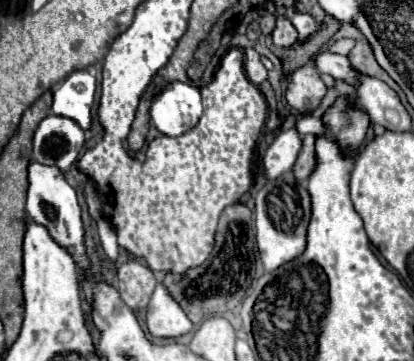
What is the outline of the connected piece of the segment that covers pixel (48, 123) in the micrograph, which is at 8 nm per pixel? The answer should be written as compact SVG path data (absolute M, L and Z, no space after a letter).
M50 114L36 128L32 158L44 166L56 166L66 176L82 146L84 130L68 118Z

